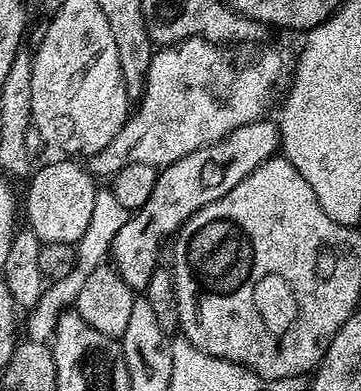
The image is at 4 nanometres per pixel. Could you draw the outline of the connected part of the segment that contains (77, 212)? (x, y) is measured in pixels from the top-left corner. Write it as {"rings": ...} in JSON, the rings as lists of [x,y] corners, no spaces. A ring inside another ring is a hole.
{"rings":[[[60,157],[57,163],[37,166],[27,180],[28,196],[23,196],[22,211],[28,214],[27,226],[37,235],[41,243],[62,241],[79,244],[82,233],[94,210],[94,197],[98,190],[97,180],[79,162]]]}

